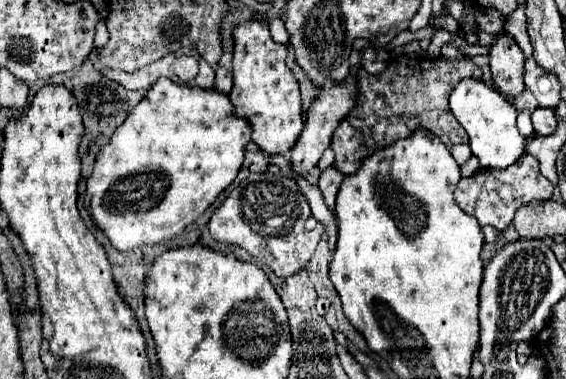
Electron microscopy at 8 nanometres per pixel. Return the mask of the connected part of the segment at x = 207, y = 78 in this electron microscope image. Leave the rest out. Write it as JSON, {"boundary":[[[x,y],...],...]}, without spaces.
{"boundary":[[[197,58],[197,62],[199,62],[199,72],[197,72],[197,76],[193,78],[193,80],[189,80],[187,84],[193,84],[193,86],[201,86],[201,88],[205,88],[205,90],[209,90],[209,88],[213,88],[213,78],[215,78],[215,70],[203,60],[203,58]]]}

